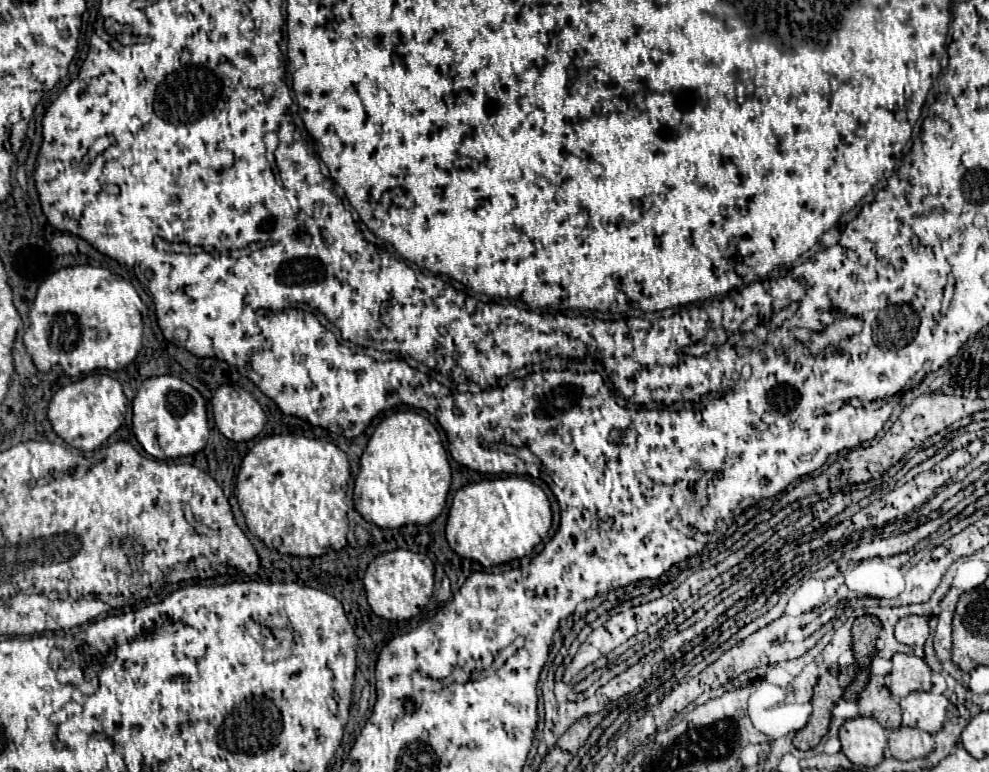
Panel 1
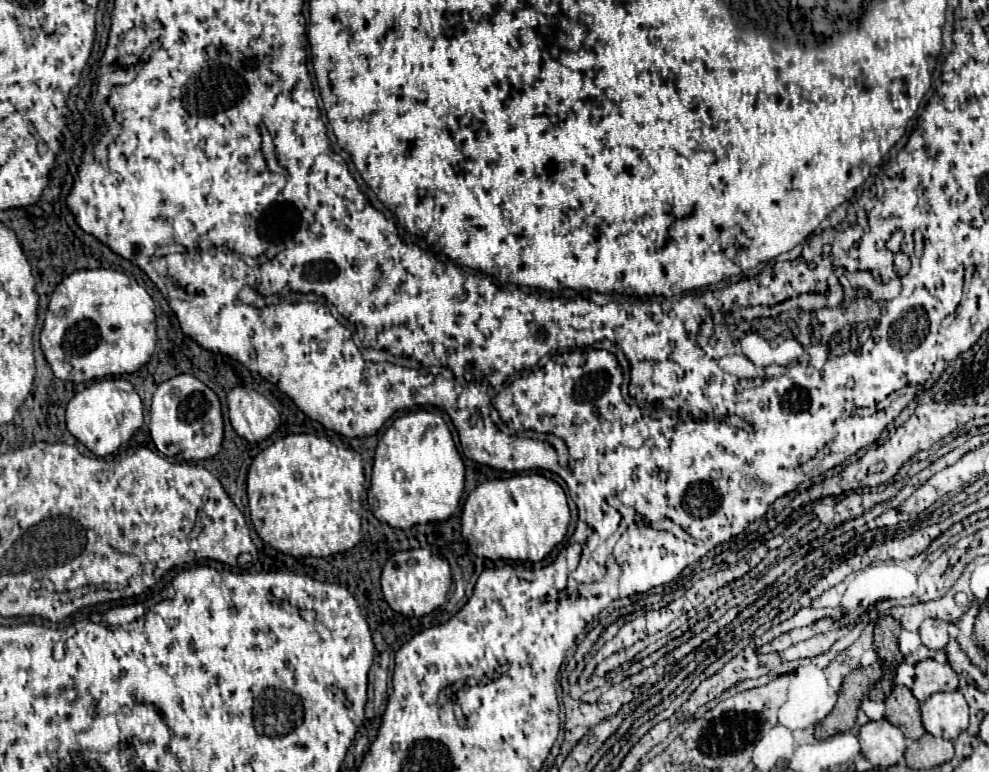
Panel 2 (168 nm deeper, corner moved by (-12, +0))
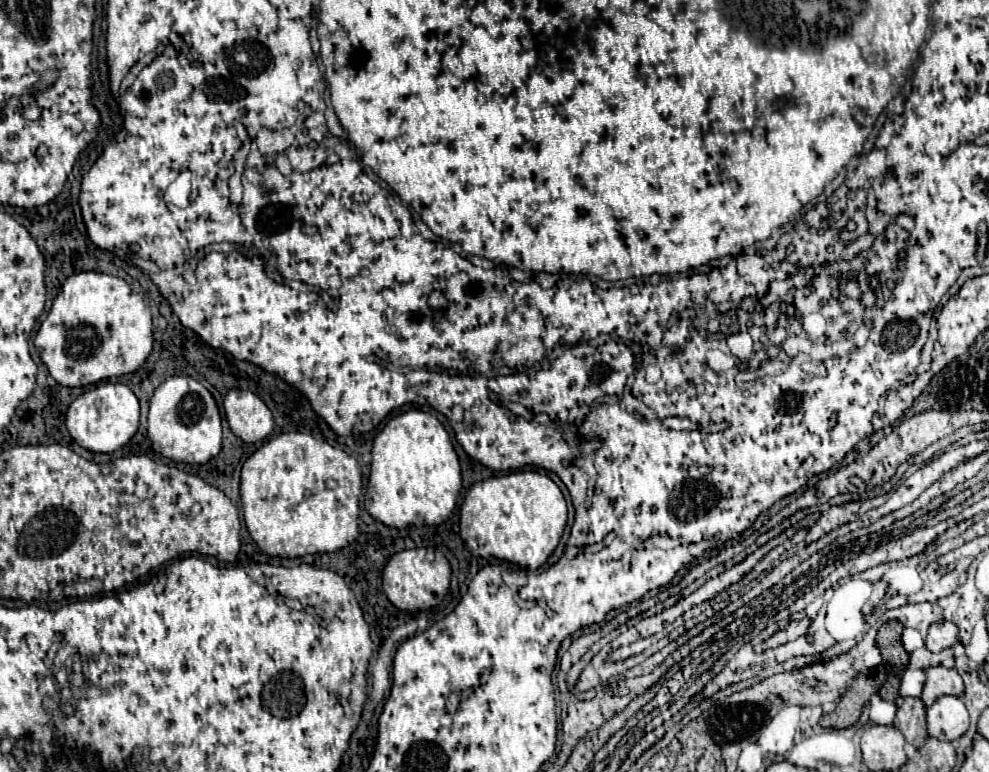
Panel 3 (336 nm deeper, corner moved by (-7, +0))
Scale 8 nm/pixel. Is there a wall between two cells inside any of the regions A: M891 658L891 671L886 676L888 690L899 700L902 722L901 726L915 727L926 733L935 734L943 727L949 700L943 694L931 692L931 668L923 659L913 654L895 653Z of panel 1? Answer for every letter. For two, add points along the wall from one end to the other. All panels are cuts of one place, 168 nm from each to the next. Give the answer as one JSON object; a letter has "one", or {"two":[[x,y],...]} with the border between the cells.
{"A":{"two":[[930,691],[911,690],[899,700]]}}

